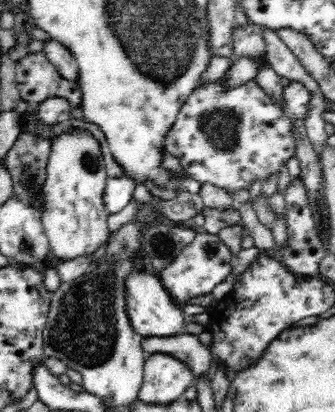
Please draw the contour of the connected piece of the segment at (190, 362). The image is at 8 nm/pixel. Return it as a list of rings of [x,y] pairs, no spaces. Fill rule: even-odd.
[[[197,332],[179,334],[173,338],[144,338],[141,340],[143,350],[150,353],[167,353],[180,359],[192,371],[195,381],[209,374],[211,370],[211,353],[208,346],[201,345]]]

